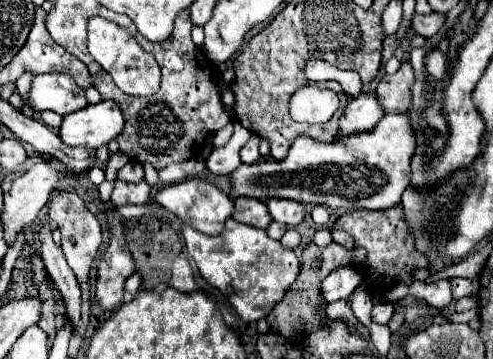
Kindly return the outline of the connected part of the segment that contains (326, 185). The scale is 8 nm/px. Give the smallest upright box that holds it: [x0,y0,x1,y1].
[230,113,414,209]

